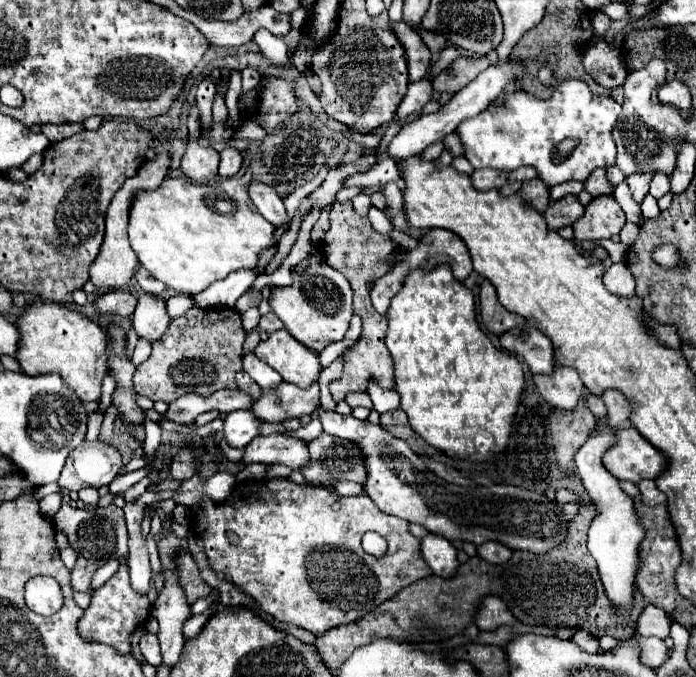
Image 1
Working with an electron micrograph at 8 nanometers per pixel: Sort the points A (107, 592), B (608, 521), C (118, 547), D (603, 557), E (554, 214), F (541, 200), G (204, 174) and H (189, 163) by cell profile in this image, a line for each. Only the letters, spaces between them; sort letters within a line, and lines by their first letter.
A
B D
C
E
F
G H

